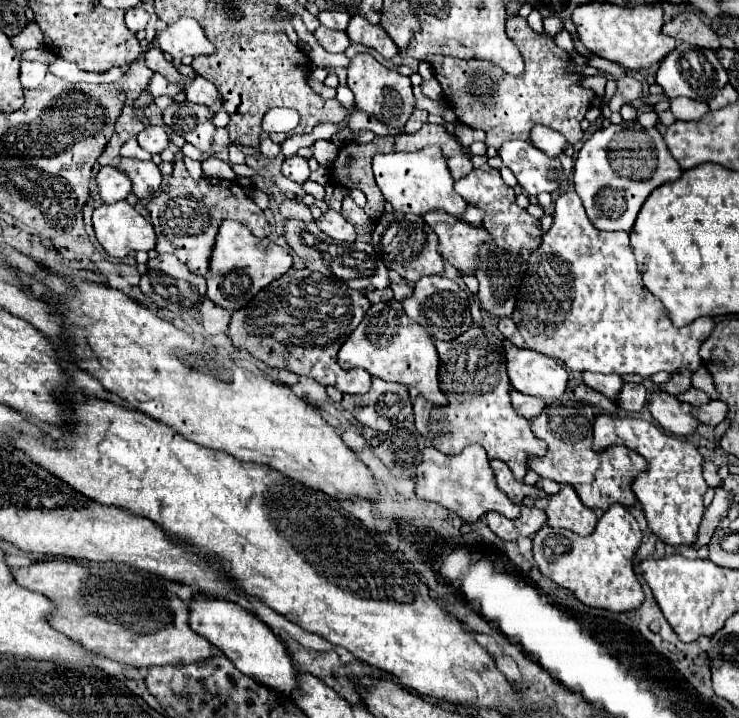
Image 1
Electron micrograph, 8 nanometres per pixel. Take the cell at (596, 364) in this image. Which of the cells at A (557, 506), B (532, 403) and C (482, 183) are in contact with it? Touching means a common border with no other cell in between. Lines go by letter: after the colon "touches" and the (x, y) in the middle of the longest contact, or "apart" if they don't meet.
A: apart
B: apart
C: touches (525, 274)

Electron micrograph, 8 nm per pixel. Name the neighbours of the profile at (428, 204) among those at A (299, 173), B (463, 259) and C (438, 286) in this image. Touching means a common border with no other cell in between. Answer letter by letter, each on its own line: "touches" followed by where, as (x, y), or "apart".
A: apart
B: touches (442, 210)
C: apart

